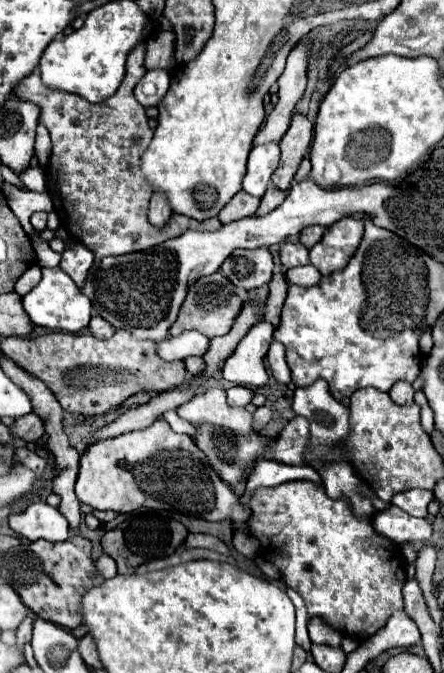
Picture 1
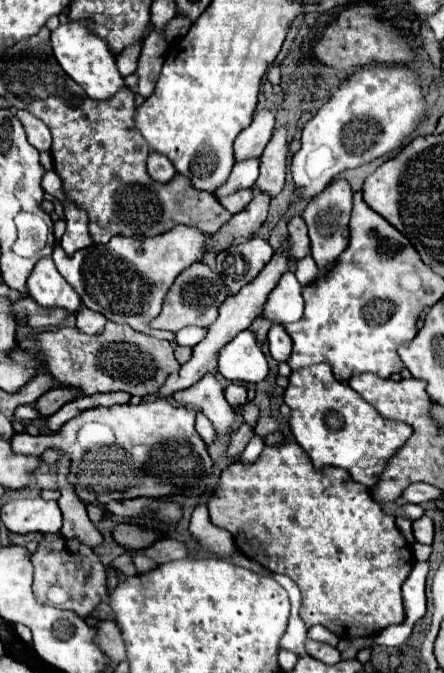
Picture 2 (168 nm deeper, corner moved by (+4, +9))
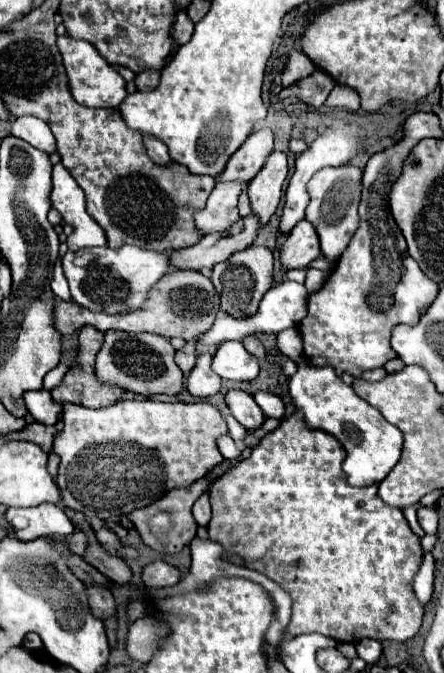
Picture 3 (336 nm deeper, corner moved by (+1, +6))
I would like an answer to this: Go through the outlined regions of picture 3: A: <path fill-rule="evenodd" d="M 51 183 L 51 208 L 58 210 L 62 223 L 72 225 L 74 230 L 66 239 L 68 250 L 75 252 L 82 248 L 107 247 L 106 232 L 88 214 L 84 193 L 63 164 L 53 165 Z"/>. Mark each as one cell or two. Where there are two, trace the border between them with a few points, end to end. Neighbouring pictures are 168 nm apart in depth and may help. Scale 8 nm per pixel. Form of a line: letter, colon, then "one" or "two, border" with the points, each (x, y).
A: one

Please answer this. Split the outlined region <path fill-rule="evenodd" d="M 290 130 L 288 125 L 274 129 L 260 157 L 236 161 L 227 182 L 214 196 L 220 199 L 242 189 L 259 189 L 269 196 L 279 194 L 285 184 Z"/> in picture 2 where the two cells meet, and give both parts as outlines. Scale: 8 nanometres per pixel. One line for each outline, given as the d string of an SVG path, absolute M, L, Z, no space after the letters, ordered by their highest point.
M288 125L274 129L271 140L260 156L260 173L254 184L255 190L259 189L261 192L269 193L269 196L276 196L283 189L290 130Z
M260 157L236 161L227 182L219 187L214 196L220 199L228 194L234 194L237 190L254 189L259 173Z

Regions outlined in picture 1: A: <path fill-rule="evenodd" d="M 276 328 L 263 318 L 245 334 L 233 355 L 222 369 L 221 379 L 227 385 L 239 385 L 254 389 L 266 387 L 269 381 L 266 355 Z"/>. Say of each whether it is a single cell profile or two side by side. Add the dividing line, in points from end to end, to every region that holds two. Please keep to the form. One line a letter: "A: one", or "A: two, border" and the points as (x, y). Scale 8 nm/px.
A: one

